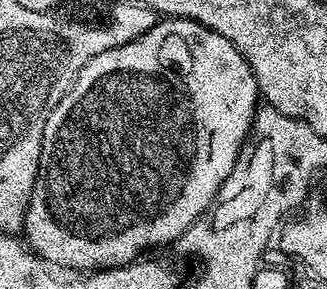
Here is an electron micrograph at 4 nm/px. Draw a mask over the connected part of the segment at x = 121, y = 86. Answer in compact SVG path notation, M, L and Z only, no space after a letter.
M169 17L156 21L159 22L143 34L140 32L109 51L94 54L89 63L81 67L61 103L57 103L57 107L53 107L53 111L47 116L39 156L39 174L31 192L31 202L27 204L22 232L27 233L26 244L35 250L35 256L43 258L48 266L60 265L63 269L75 269L71 271L102 271L129 265L140 255L146 254L143 253L146 249L155 249L158 245L167 245L170 241L177 240L203 212L204 216L216 204L215 196L218 195L219 188L226 186L236 172L239 152L251 132L255 110L261 101L255 72L233 42L217 35L217 31L187 17Z

